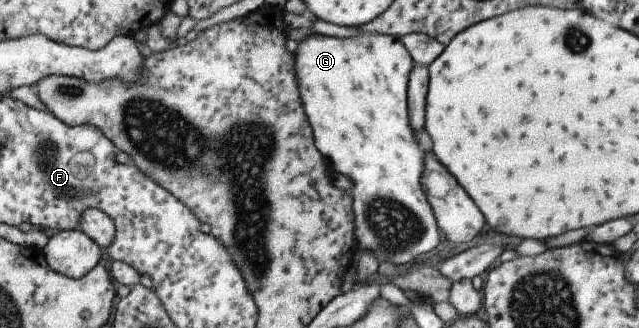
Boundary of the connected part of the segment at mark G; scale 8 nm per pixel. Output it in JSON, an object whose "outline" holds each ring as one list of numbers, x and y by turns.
{"outline":[[364,33,348,38,336,38,326,35,308,35,303,41,298,43,298,48,295,54,295,75,299,80,299,89,303,98,303,105,308,114,308,118,312,118,312,126,316,130,316,146,325,158,330,158,336,170,340,170,342,174,348,174,354,180,354,186,351,193,355,198,355,215,356,228,359,248,374,251,380,261,393,262,394,264,402,264,415,259,415,256,420,256,424,252,432,250,438,244,438,223,435,221,434,211,431,209,429,202,426,202,427,197,420,190,420,174,422,174,422,156,424,152,418,148,414,134,408,126,408,114,406,114,406,80,408,80,408,72,412,69,412,60,410,60,410,52,401,42,396,40,392,35,386,33]]}

